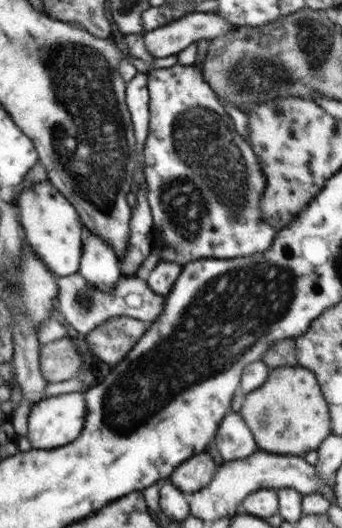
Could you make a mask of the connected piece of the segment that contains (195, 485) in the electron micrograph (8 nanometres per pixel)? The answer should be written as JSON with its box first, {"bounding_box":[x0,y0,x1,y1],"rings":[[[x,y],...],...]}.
{"bounding_box":[170,452,219,496],"rings":[[[201,452],[182,462],[170,474],[170,482],[187,496],[205,487],[213,478],[218,466],[219,464],[213,461],[211,455]]]}

